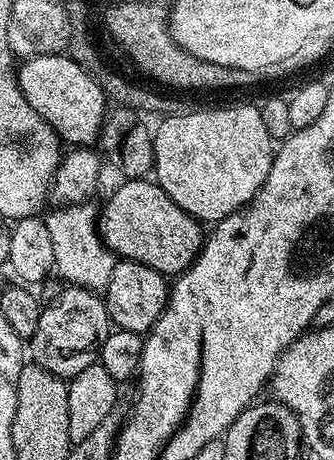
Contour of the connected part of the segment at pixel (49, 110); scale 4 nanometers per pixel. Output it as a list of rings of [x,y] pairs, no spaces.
[[[66,52],[27,58],[21,65],[17,67],[16,77],[24,100],[32,104],[65,145],[67,142],[67,147],[93,147],[99,141],[102,121],[108,113],[108,99],[100,84],[96,84],[96,80],[92,80],[92,76],[88,76],[88,72]]]

